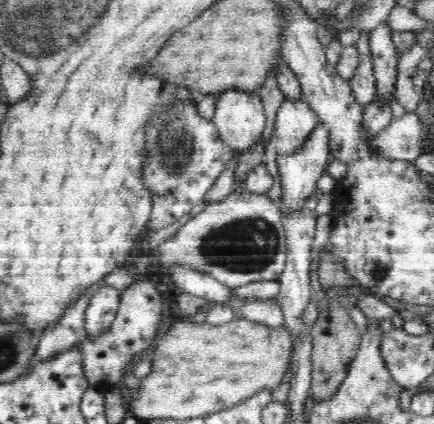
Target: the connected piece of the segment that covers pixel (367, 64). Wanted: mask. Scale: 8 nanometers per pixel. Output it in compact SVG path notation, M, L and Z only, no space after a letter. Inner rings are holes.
M360 31L361 37L354 45L360 54L361 65L354 73L354 77L349 79L354 99L363 106L363 110L374 101L374 95L377 95L375 75L372 65L372 53L370 52L370 33L371 31Z

